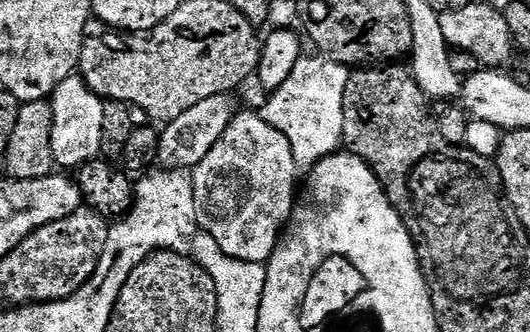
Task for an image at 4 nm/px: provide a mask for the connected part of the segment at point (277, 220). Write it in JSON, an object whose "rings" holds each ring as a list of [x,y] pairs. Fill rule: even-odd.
{"rings":[[[238,111],[224,132],[224,137],[212,147],[211,153],[195,169],[196,175],[203,176],[207,196],[205,208],[206,211],[208,208],[213,222],[209,234],[215,238],[225,254],[253,264],[268,263],[296,207],[300,181],[298,169],[300,170],[299,158],[294,154],[290,140],[281,131],[275,130],[259,112]]]}

